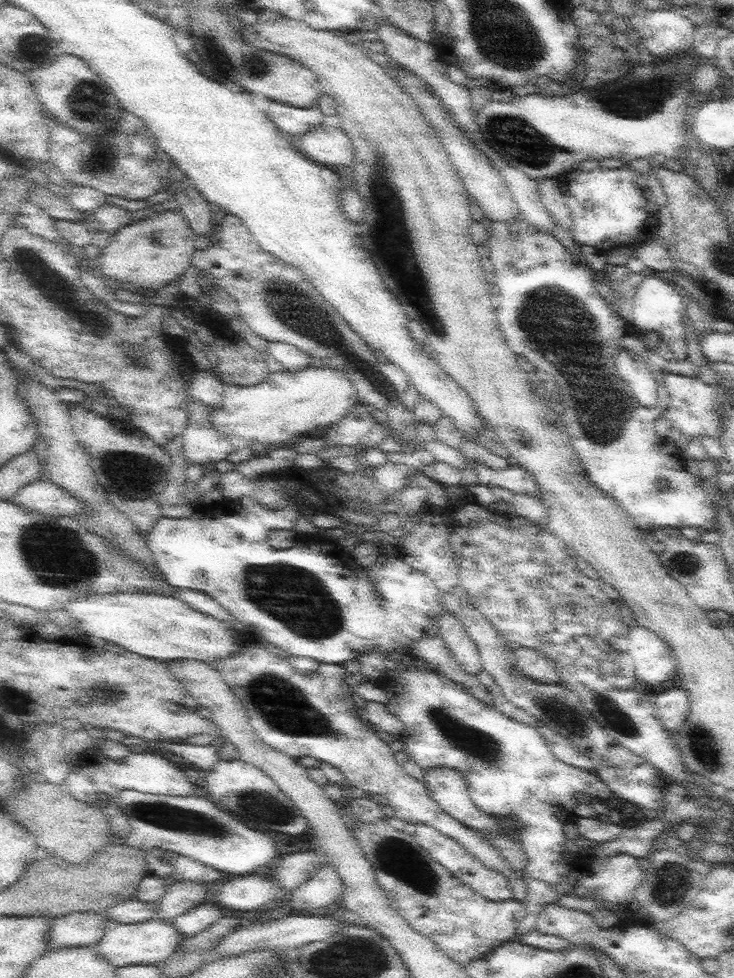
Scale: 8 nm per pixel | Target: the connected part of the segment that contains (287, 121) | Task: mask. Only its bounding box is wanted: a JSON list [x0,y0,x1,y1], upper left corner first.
[266,100,324,136]

